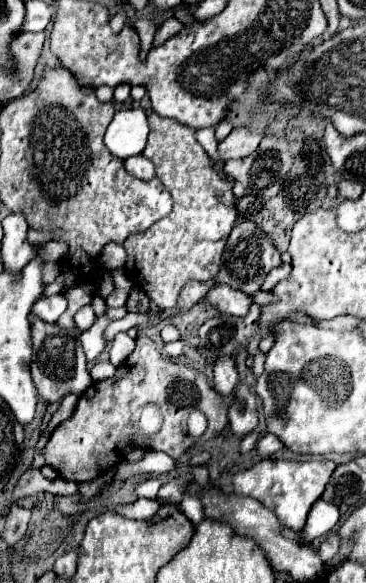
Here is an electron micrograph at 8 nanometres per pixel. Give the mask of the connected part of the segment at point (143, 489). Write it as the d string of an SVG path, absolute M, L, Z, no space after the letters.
M146 478L144 482L140 482L136 486L136 496L144 496L144 498L156 498L160 490L160 480L158 478Z

